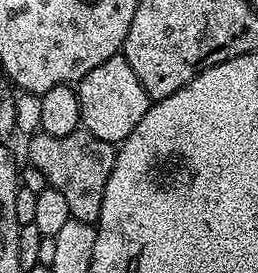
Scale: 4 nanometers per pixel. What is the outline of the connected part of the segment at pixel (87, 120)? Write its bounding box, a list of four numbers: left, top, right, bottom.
[77,56,152,144]

